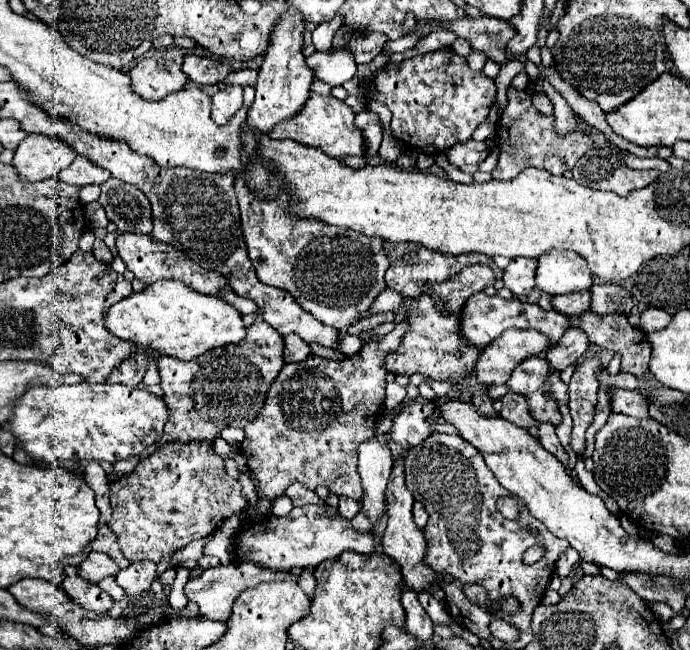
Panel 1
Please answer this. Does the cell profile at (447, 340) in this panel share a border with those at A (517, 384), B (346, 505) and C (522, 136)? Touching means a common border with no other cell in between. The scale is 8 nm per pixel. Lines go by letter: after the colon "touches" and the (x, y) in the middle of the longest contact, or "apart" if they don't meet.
A: apart
B: apart
C: apart

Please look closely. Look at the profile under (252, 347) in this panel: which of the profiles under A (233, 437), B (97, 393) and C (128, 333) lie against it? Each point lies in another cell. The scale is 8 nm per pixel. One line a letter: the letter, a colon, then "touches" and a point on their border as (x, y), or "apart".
A: touches (232, 426)
B: touches (167, 420)
C: touches (206, 351)

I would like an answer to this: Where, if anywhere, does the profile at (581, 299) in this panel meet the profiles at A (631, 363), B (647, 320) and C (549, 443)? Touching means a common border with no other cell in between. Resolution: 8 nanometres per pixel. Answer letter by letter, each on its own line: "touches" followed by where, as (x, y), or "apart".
A: touches (578, 314)
B: apart
C: apart

